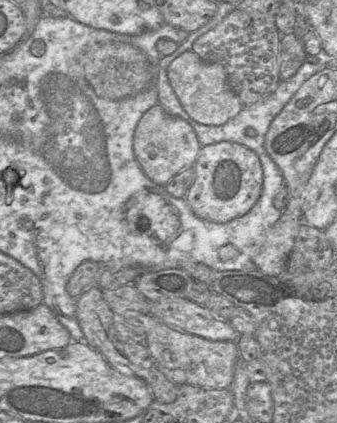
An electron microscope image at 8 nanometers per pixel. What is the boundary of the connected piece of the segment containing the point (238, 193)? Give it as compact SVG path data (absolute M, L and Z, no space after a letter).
M222 141L201 146L194 168L195 179L185 201L192 212L203 220L226 223L246 214L260 198L262 165L257 154L244 145Z

